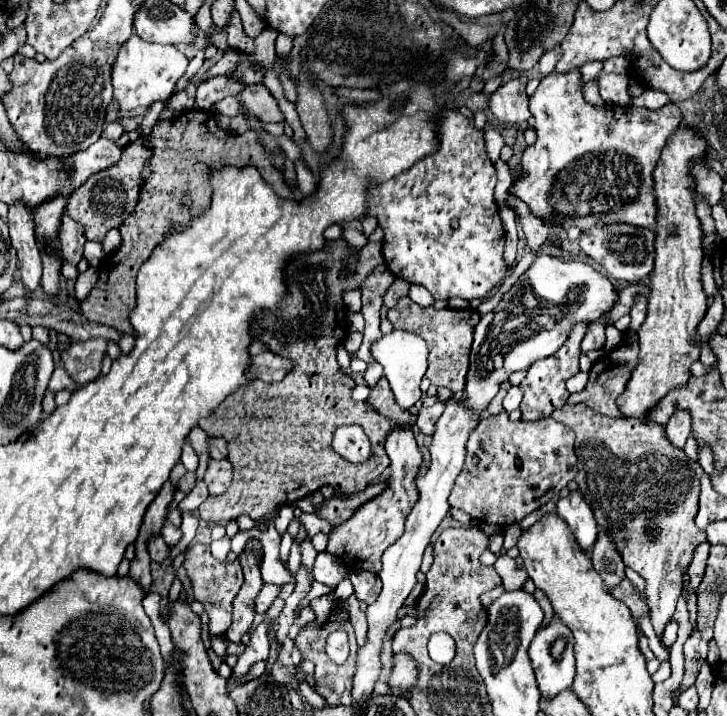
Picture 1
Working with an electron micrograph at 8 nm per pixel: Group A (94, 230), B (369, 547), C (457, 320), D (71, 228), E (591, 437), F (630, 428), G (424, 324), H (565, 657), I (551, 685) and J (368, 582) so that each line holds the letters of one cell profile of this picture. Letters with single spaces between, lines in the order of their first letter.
A
B
C G
D
E F
H I
J

